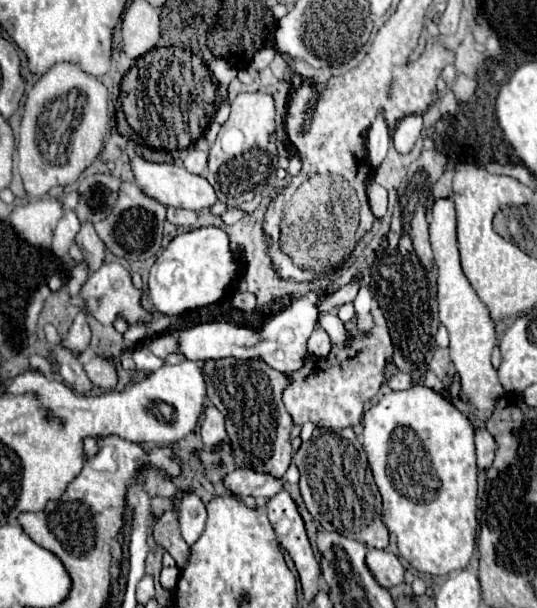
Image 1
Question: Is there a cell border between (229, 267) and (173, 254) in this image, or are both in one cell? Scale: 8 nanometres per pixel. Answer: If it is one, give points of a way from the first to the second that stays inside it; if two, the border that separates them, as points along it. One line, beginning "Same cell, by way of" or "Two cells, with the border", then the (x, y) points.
Same cell, by way of (199, 260)

